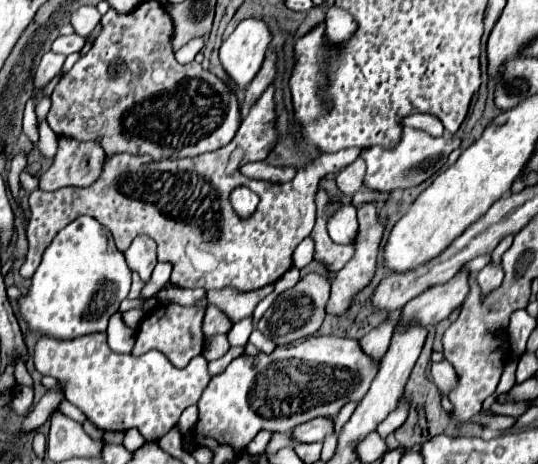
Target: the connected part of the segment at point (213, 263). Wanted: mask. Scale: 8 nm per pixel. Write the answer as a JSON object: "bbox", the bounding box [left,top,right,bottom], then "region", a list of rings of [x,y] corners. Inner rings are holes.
{"bbox":[21,87,359,291],"region":[[[267,87],[267,91],[259,97],[259,101],[249,109],[249,113],[243,117],[241,127],[237,135],[227,143],[225,147],[203,153],[193,159],[175,159],[175,161],[153,161],[135,155],[115,155],[107,157],[107,167],[103,167],[103,175],[95,181],[91,187],[61,187],[59,191],[53,193],[43,193],[41,189],[33,191],[29,197],[29,225],[27,225],[27,237],[29,237],[29,251],[25,257],[25,263],[21,267],[23,277],[31,277],[41,263],[41,255],[45,247],[51,243],[51,239],[73,219],[79,215],[91,215],[107,227],[115,239],[115,245],[125,251],[131,241],[137,235],[149,235],[157,243],[157,257],[161,261],[171,261],[173,263],[173,273],[171,281],[179,287],[203,287],[203,289],[223,289],[223,287],[233,287],[237,291],[253,291],[261,289],[269,283],[275,283],[287,269],[293,267],[293,251],[295,247],[313,231],[315,225],[315,215],[317,215],[317,205],[315,205],[315,195],[320,180],[327,173],[337,173],[351,165],[359,157],[359,149],[343,149],[339,153],[319,153],[319,157],[301,167],[297,175],[293,177],[291,183],[285,185],[275,185],[267,181],[251,181],[239,173],[239,167],[249,161],[259,161],[265,159],[271,149],[277,143],[277,133],[273,129],[275,123],[275,103],[273,103],[273,87]],[[235,185],[245,185],[253,193],[259,195],[259,205],[257,211],[241,219],[235,209],[229,203],[229,195],[235,189]]]}

